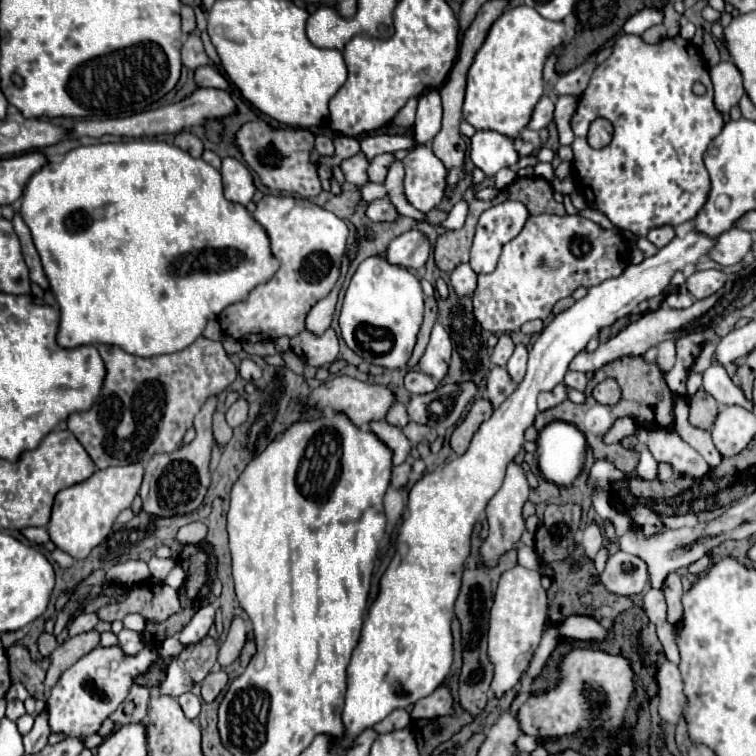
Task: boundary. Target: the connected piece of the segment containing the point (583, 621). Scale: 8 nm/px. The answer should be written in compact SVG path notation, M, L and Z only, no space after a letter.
M569 616L559 626L559 632L561 636L575 638L575 640L603 640L605 638L605 628L589 616Z

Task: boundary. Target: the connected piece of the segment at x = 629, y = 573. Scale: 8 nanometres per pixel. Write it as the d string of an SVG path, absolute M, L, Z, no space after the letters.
M619 550L607 560L601 582L609 592L619 596L639 594L649 582L647 564L639 556Z

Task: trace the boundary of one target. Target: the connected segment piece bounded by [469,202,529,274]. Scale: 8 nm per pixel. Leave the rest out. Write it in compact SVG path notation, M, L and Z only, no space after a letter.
M501 202L485 210L477 222L475 240L471 246L471 268L477 274L489 274L497 268L501 250L525 226L529 218L521 202Z

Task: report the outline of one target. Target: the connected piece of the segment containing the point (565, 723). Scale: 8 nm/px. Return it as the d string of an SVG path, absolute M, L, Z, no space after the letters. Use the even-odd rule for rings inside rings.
M571 650L563 662L561 662L561 682L557 688L545 692L545 694L533 694L519 710L521 718L521 730L529 736L541 738L557 738L563 734L573 734L579 728L595 726L613 730L621 724L621 716L627 710L631 696L635 692L635 674L631 668L631 662L621 654L607 654L603 650ZM585 688L599 688L609 696L609 708L601 710L599 718L591 712L591 704L585 700L583 690Z

